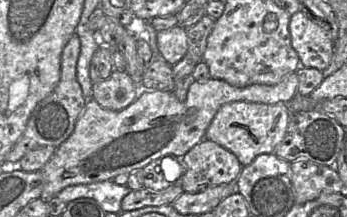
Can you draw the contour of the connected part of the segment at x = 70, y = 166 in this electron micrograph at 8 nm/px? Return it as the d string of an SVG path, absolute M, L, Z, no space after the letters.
M296 72L275 85L254 84L243 88L210 78L204 82L194 81L183 102L179 101L171 90L141 90L133 103L119 111L105 109L95 99L87 100L72 134L56 148L53 156L40 170L44 177L44 188L40 198L48 201L68 186L113 180L117 175L143 169L150 162L165 156L181 158L193 146L205 139L209 125L224 104L237 101L263 104L288 103L297 94L298 84Z

